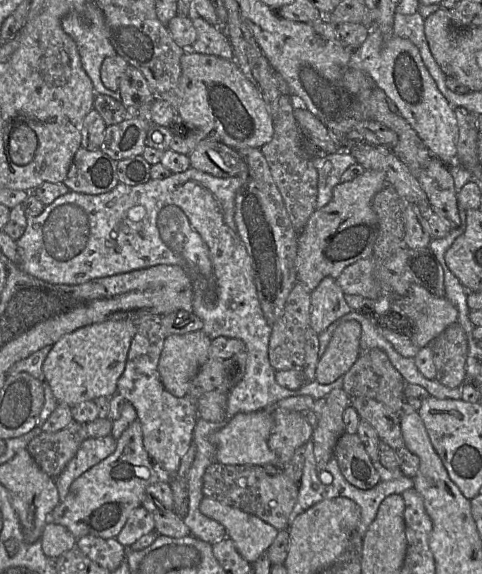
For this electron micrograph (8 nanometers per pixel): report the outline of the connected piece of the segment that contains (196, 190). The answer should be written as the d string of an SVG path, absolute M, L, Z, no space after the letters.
M190 167L184 172L172 173L162 180L151 178L141 185L127 186L119 182L111 191L99 195L69 191L46 206L39 216L27 218L26 230L16 241L21 249L22 269L27 274L51 284L79 285L92 279L156 265L180 266L191 279L192 312L203 321L202 331L211 340L224 336L244 342L247 348L245 374L228 392L224 420L211 422L197 418L193 432L196 454L187 480L188 512L182 520L189 528L190 535L210 544L227 537L225 528L217 521L203 515L199 509L200 502L204 498L203 474L207 467L216 462L213 434L226 426L237 413L265 410L279 400L299 395L308 395L318 400L325 398L332 390L342 388L343 384L343 377L339 377L330 384L323 385L314 380L305 382L299 389L290 390L276 382L276 370L270 365L268 357L271 326L263 314L253 279L251 260L234 221L235 196L245 182L246 178L218 178Z

